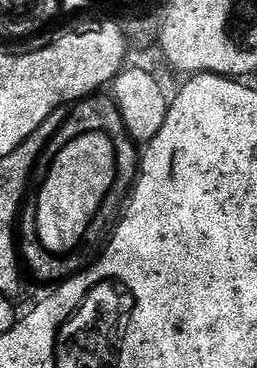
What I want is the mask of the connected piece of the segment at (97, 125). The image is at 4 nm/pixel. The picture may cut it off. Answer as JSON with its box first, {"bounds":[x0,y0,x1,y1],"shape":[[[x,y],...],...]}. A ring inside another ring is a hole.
{"bounds":[19,93,141,283],"shape":[[[105,93],[92,94],[89,98],[84,98],[78,102],[72,109],[69,119],[58,129],[57,135],[50,140],[46,151],[39,159],[38,166],[43,169],[50,168],[52,160],[57,157],[74,139],[79,139],[81,135],[103,133],[111,139],[115,145],[118,157],[116,160],[115,179],[113,187],[107,192],[106,198],[101,207],[98,209],[97,215],[90,221],[89,227],[83,236],[79,252],[70,254],[66,259],[58,259],[54,254],[48,252],[40,243],[39,236],[36,233],[36,223],[33,219],[22,220],[19,225],[20,243],[19,250],[22,260],[25,262],[30,271],[35,275],[36,279],[43,283],[57,283],[66,280],[70,276],[74,276],[80,269],[92,264],[95,258],[100,256],[105,244],[114,234],[115,226],[122,220],[122,213],[126,208],[127,202],[130,200],[131,190],[135,186],[135,181],[139,175],[139,162],[141,153],[138,144],[133,141],[126,131],[122,116],[112,96]]]}

